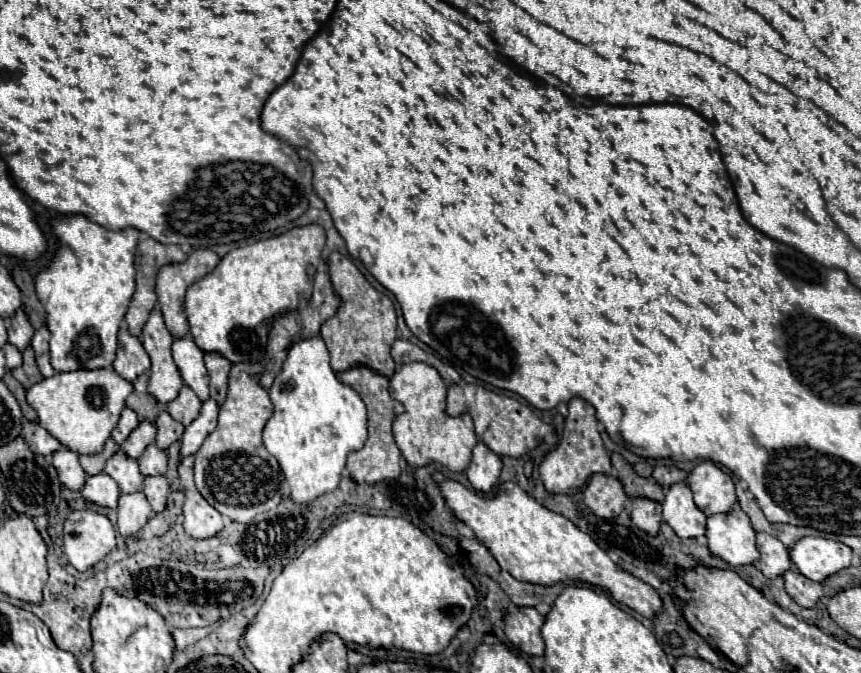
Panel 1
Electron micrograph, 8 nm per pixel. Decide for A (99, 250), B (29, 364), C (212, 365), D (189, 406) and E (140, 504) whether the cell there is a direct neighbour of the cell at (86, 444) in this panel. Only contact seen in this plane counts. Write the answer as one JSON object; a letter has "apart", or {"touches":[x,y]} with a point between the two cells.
{"A":{"touches":[84,369]},"B":{"touches":[34,385]},"C":"apart","D":"apart","E":"apart"}

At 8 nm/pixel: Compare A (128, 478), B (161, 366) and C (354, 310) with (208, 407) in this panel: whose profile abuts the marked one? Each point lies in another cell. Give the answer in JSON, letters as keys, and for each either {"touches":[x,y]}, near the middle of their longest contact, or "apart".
{"A":"apart","B":"apart","C":"apart"}

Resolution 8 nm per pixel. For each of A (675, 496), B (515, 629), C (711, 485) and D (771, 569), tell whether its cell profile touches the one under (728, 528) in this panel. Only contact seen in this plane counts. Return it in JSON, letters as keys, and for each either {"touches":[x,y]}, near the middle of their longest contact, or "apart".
{"A":{"touches":[704,527]},"B":"apart","C":{"touches":[722,513]},"D":{"touches":[756,548]}}

